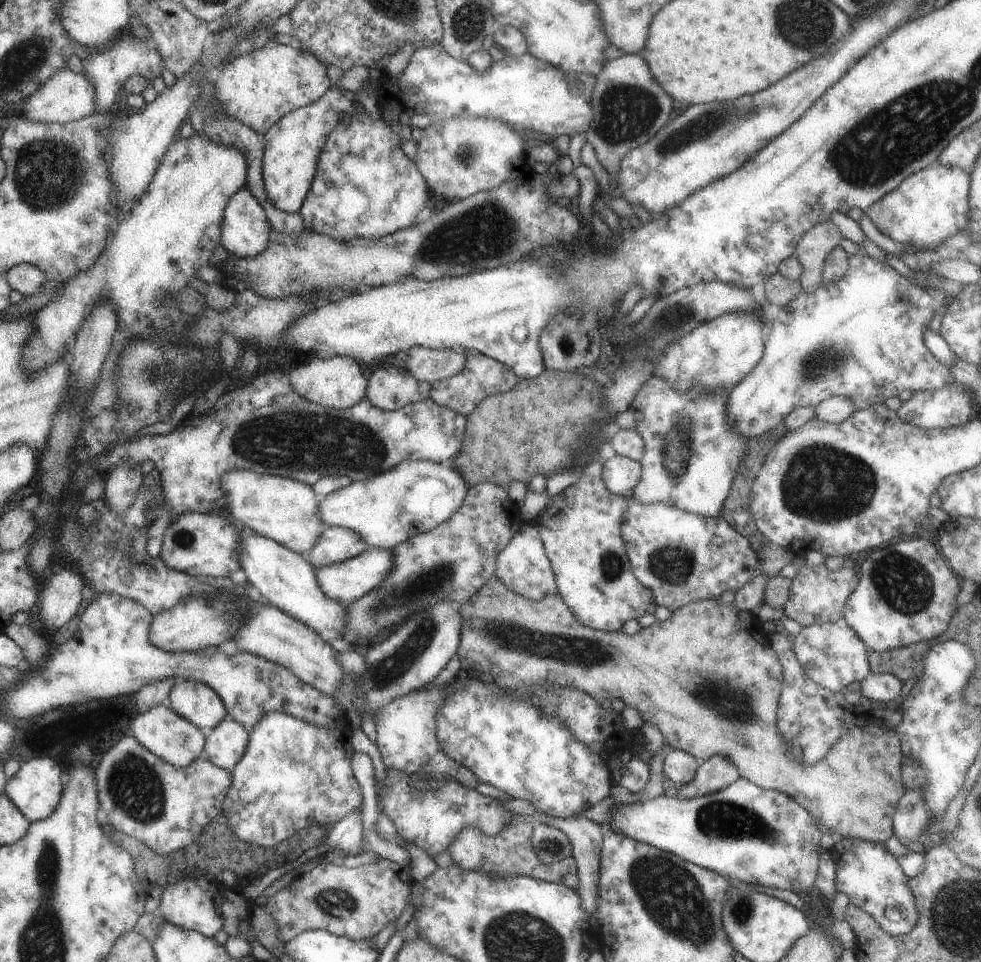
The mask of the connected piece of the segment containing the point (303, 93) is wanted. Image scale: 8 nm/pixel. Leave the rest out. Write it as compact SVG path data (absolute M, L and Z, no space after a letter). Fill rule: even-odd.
M266 44L251 53L238 55L212 82L220 108L232 118L263 135L285 114L312 104L331 87L327 65L296 44Z

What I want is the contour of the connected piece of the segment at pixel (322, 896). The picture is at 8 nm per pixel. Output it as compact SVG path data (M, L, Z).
M382 857L355 868L347 868L342 863L322 863L316 865L310 872L298 875L288 886L271 896L264 908L274 917L277 924L277 930L274 933L285 944L301 932L316 929L359 941L376 936L390 922L398 920L411 898L413 882L409 865L400 866Z

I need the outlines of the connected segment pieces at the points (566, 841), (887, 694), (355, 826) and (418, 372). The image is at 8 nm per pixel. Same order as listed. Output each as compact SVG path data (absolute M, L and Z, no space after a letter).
M540 823L533 828L532 850L544 863L560 862L571 856L571 842L568 835L560 829Z
M871 673L860 686L861 696L877 703L892 703L899 698L903 682L890 673Z
M360 808L349 812L342 820L332 826L318 852L322 851L323 853L325 848L329 847L330 849L340 848L340 850L344 850L347 856L358 855L364 852L362 847L364 840Z
M412 347L405 369L419 381L433 383L458 374L465 367L465 354L457 349Z

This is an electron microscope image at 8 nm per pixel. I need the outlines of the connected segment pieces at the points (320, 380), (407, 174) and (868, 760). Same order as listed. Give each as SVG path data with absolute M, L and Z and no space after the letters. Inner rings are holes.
M333 356L329 359L312 358L304 360L296 370L288 372L292 388L306 400L335 409L347 409L365 398L367 380L356 359L347 356Z
M364 110L360 115L341 120L327 136L310 192L298 213L306 230L329 236L337 241L358 237L379 239L415 224L418 213L429 206L428 189L429 186L417 169L416 163L402 150L397 129L383 119L375 121Z
M492 576L461 604L460 642L455 656L459 659L461 673L476 676L501 690L552 683L586 692L599 702L605 698L620 698L624 704L636 708L644 722L657 726L672 749L686 751L700 764L712 755L725 756L735 764L740 777L756 786L791 796L834 833L885 843L893 835L893 814L905 793L898 735L882 725L850 727L822 760L805 765L800 750L787 745L777 731L783 666L771 647L769 634L751 612L719 601L720 598L698 599L675 610L667 620L657 620L640 632L627 635L621 630L597 631L580 624L558 594L546 595L539 601L527 599Z

